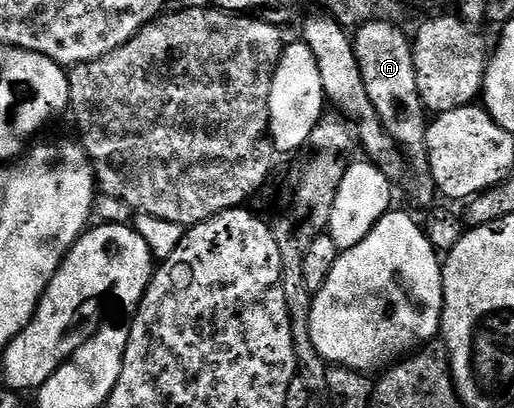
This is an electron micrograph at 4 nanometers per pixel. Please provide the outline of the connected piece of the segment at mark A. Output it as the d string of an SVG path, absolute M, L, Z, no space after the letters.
M371 20L353 32L355 57L365 82L367 97L373 102L383 129L404 153L422 153L427 147L429 113L418 90L415 50L409 36L389 20Z

